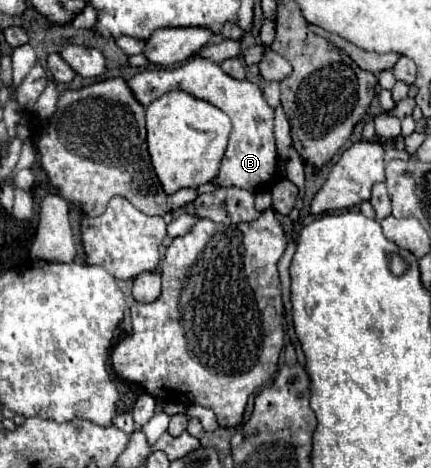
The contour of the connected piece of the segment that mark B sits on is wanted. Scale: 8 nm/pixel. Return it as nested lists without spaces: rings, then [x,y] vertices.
[[[191,58],[175,68],[143,70],[129,80],[129,88],[145,108],[169,90],[183,90],[199,100],[205,100],[217,106],[231,118],[233,122],[231,140],[229,140],[219,176],[213,180],[217,186],[237,186],[251,192],[259,192],[259,190],[271,188],[279,180],[277,150],[275,150],[275,136],[273,136],[273,108],[265,102],[263,92],[259,90],[257,84],[227,76],[221,70],[221,66],[217,66],[211,60]]]

